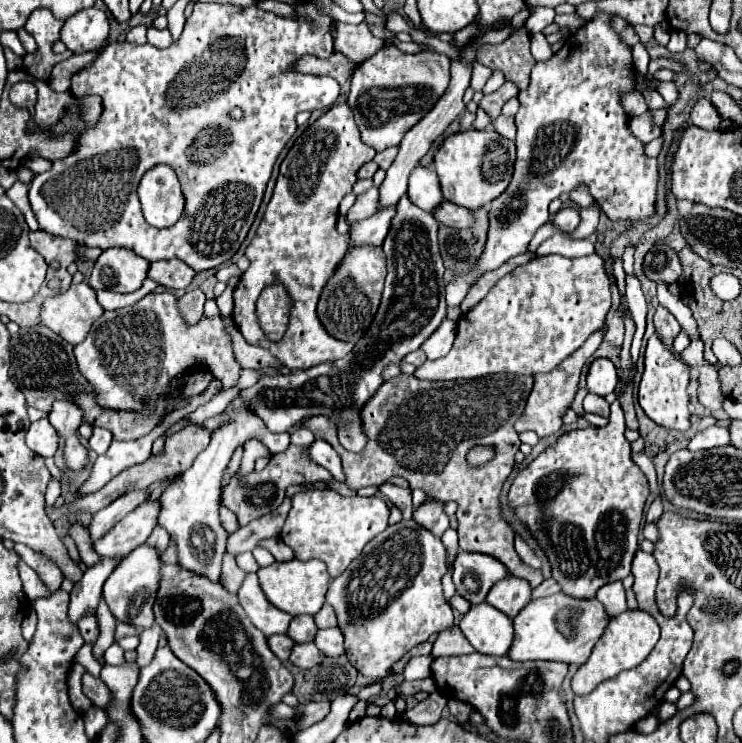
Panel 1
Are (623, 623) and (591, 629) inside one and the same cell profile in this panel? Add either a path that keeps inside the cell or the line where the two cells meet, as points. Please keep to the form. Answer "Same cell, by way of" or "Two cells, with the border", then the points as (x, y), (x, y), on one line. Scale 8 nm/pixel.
Two cells, with the border (579, 665), (584, 664), (590, 657), (596, 642), (604, 633), (610, 617)

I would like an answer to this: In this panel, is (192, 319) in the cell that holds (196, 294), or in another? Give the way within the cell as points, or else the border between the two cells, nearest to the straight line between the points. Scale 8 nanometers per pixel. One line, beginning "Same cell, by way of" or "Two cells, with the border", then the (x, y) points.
Same cell, by way of (191, 304)

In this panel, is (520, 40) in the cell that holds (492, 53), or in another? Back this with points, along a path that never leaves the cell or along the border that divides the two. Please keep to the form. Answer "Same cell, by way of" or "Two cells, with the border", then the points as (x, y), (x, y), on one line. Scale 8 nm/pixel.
Same cell, by way of (507, 47)

